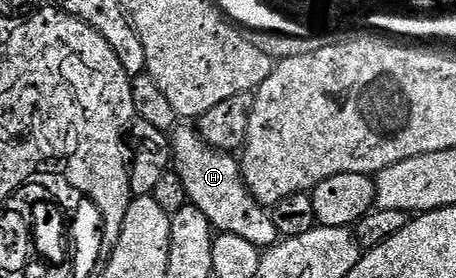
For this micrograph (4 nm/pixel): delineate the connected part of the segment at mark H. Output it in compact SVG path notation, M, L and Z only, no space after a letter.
M182 123L173 130L170 137L172 169L183 181L186 200L195 205L210 220L211 226L218 233L240 235L240 239L248 239L260 251L271 249L277 245L280 236L276 223L271 217L271 210L260 204L250 194L246 180L242 177L239 158L234 153L225 153L202 138L197 128Z

